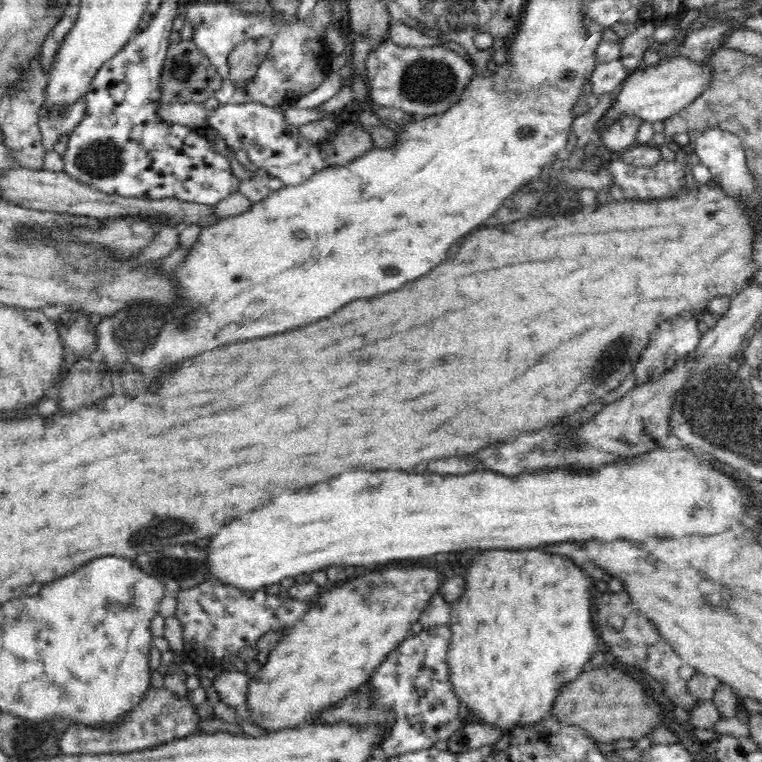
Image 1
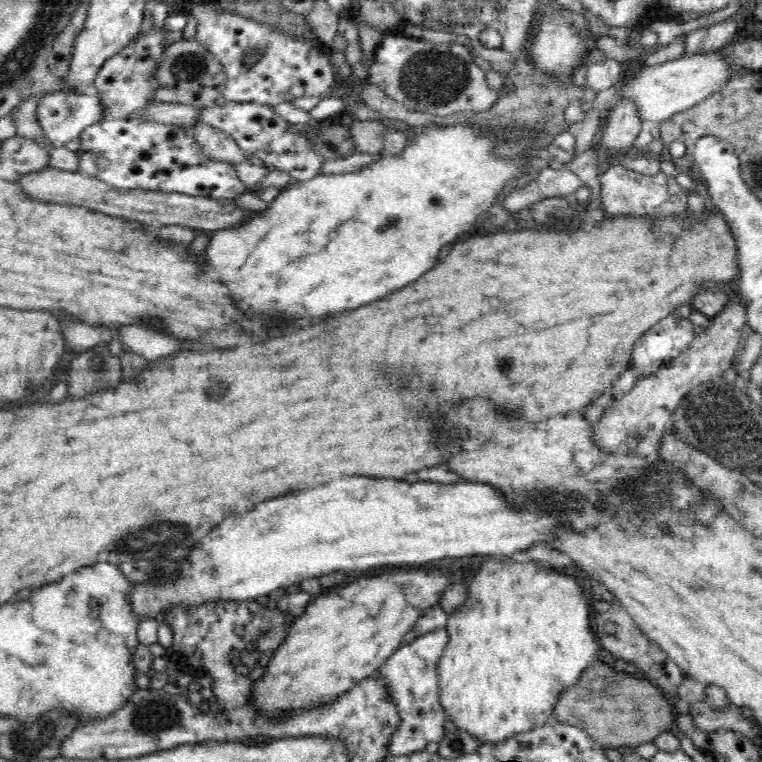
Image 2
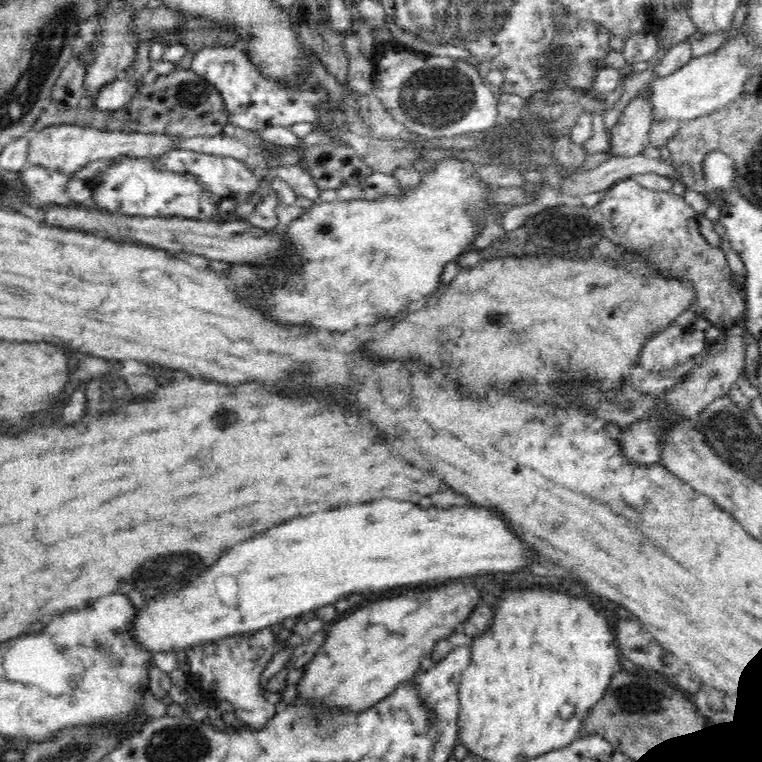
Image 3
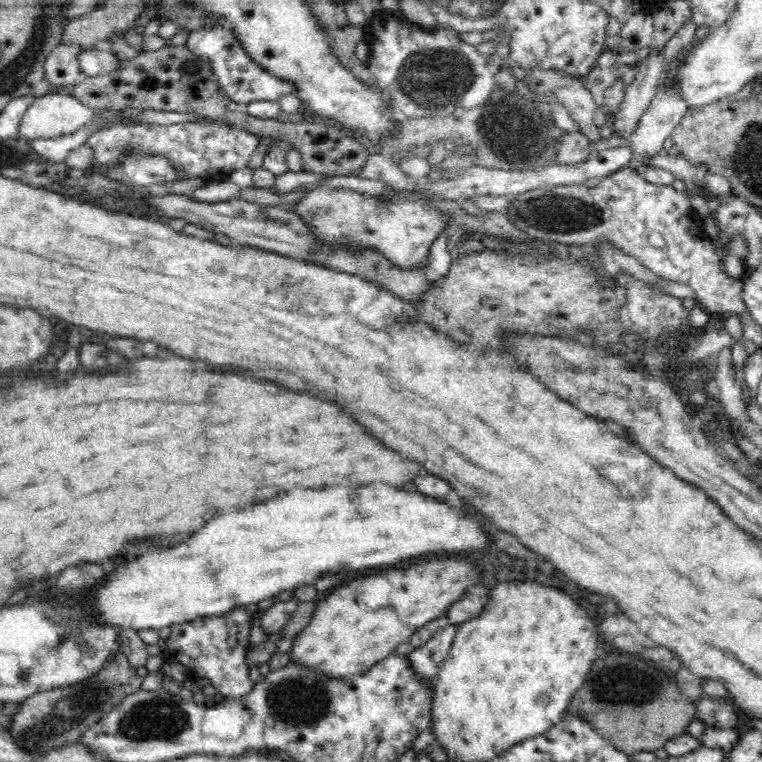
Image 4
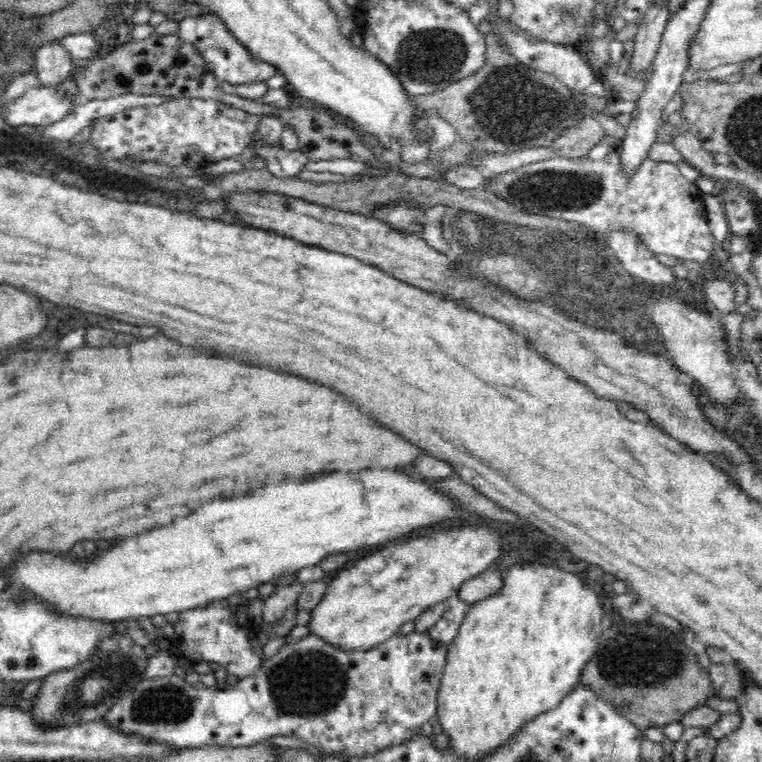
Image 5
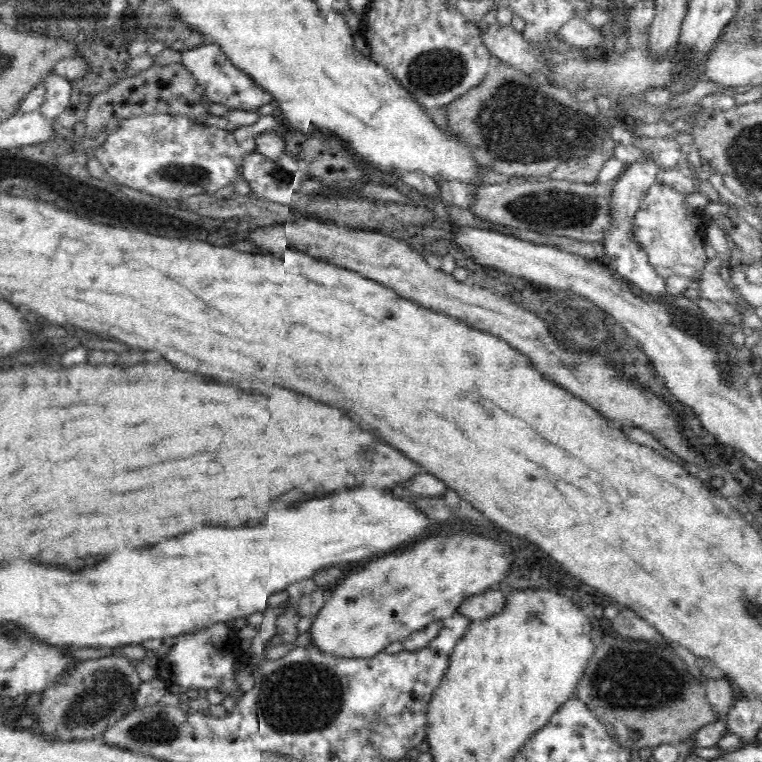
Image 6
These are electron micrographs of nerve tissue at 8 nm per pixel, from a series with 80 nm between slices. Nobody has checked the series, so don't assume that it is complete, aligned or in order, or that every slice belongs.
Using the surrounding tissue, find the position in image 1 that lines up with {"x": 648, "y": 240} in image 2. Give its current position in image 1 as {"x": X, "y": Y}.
{"x": 654, "y": 236}

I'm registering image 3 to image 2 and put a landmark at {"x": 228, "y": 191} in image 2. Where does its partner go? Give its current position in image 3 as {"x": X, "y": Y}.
{"x": 234, "y": 217}

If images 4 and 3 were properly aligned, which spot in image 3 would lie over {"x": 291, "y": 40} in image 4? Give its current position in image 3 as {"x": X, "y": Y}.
{"x": 292, "y": 64}

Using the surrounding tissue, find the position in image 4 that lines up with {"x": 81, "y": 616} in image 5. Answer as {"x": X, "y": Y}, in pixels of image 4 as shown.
{"x": 74, "y": 631}

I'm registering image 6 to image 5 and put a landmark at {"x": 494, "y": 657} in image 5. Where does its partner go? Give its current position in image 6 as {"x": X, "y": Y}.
{"x": 487, "y": 674}

